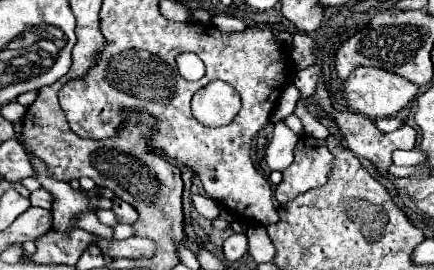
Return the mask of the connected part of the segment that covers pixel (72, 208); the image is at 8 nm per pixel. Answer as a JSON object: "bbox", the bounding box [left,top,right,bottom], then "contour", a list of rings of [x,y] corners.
{"bbox":[32,158,88,232],"contour":[[[32,158],[34,166],[38,166],[38,176],[36,180],[42,184],[44,190],[54,194],[54,230],[66,232],[68,228],[72,228],[72,220],[74,216],[78,216],[80,212],[88,210],[88,200],[84,194],[80,194],[78,190],[72,190],[68,182],[60,182],[50,178],[46,166],[42,166],[42,162],[38,162],[36,158]]]}

